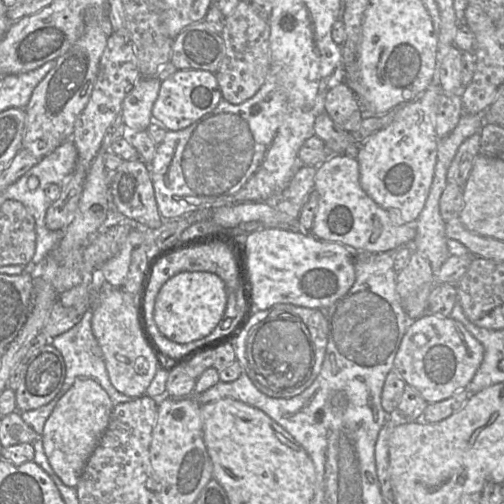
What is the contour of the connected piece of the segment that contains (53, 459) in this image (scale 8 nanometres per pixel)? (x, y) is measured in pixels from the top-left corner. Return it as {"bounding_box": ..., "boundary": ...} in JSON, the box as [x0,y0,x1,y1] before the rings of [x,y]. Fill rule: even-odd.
{"bounding_box":[40,378,113,488],"boundary":[[[77,378],[55,405],[40,439],[50,465],[66,486],[76,488],[89,457],[108,427],[113,407],[107,392],[91,378]]]}

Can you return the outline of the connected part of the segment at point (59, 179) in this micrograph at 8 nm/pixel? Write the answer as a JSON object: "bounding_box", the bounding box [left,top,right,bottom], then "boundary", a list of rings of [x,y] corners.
{"bounding_box":[25,140,78,188],"boundary":[[[67,140],[53,152],[43,157],[25,174],[35,175],[39,179],[41,188],[45,184],[61,185],[64,179],[73,171],[78,152],[72,140]]]}

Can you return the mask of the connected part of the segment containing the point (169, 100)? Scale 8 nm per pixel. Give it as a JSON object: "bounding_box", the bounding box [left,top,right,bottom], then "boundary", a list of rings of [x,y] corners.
{"bounding_box":[152,69,222,131],"boundary":[[[178,69],[161,81],[159,94],[152,108],[152,117],[168,131],[182,130],[212,112],[222,99],[214,73],[199,69]]]}

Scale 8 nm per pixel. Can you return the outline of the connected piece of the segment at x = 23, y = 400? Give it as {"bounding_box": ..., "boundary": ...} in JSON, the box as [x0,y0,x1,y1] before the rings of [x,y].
{"bounding_box":[15,343,66,411],"boundary":[[[51,343],[23,361],[19,387],[15,390],[16,411],[29,411],[48,404],[59,393],[66,367],[61,352]]]}

